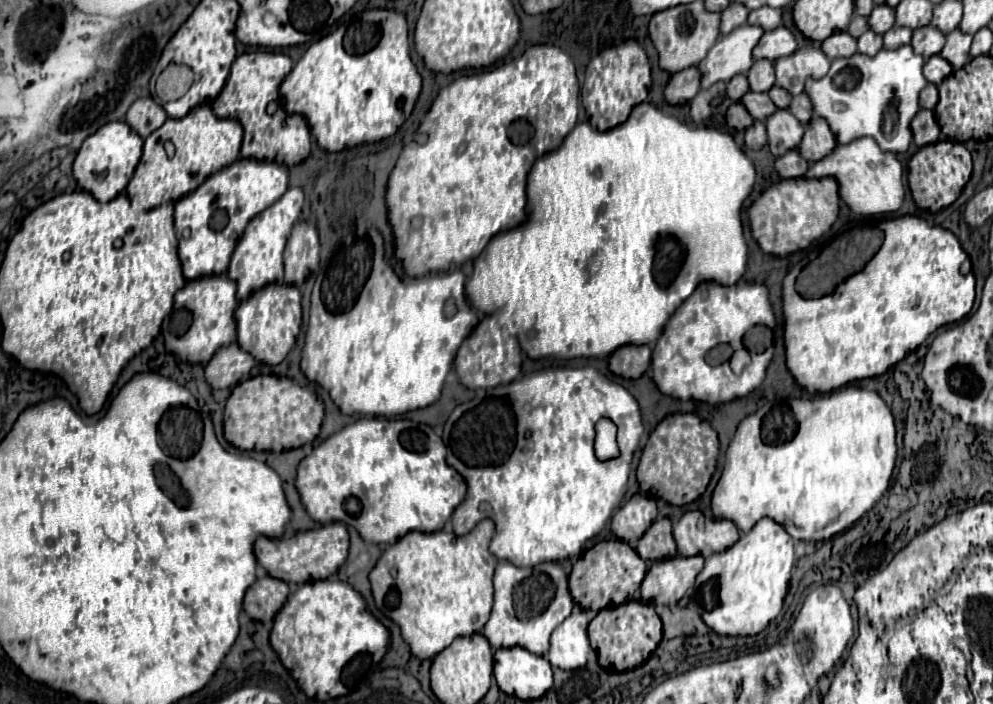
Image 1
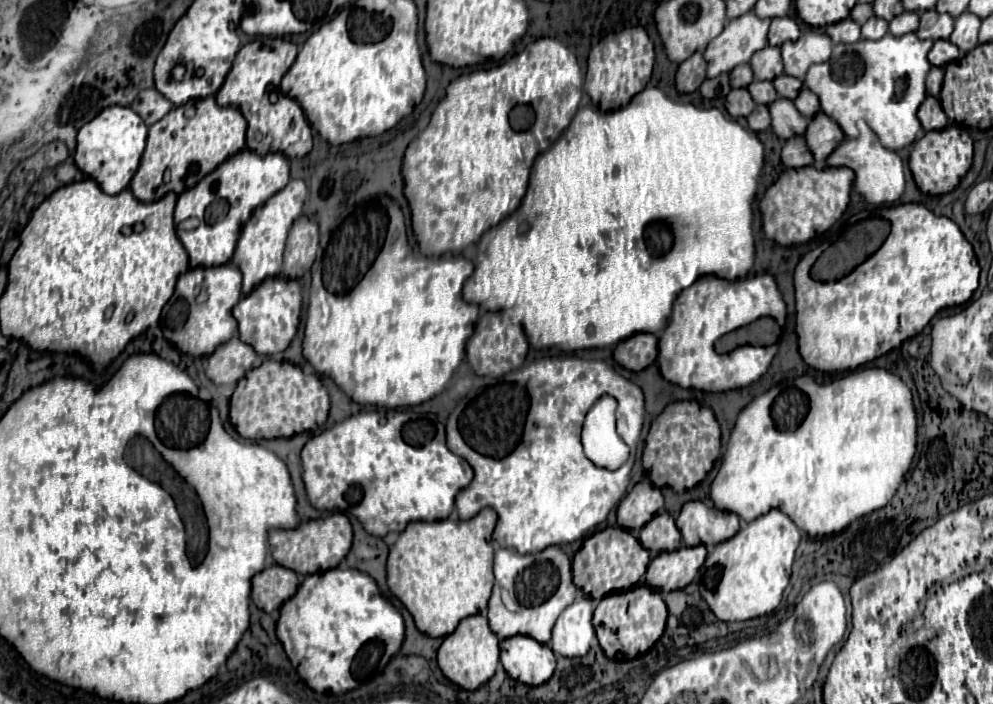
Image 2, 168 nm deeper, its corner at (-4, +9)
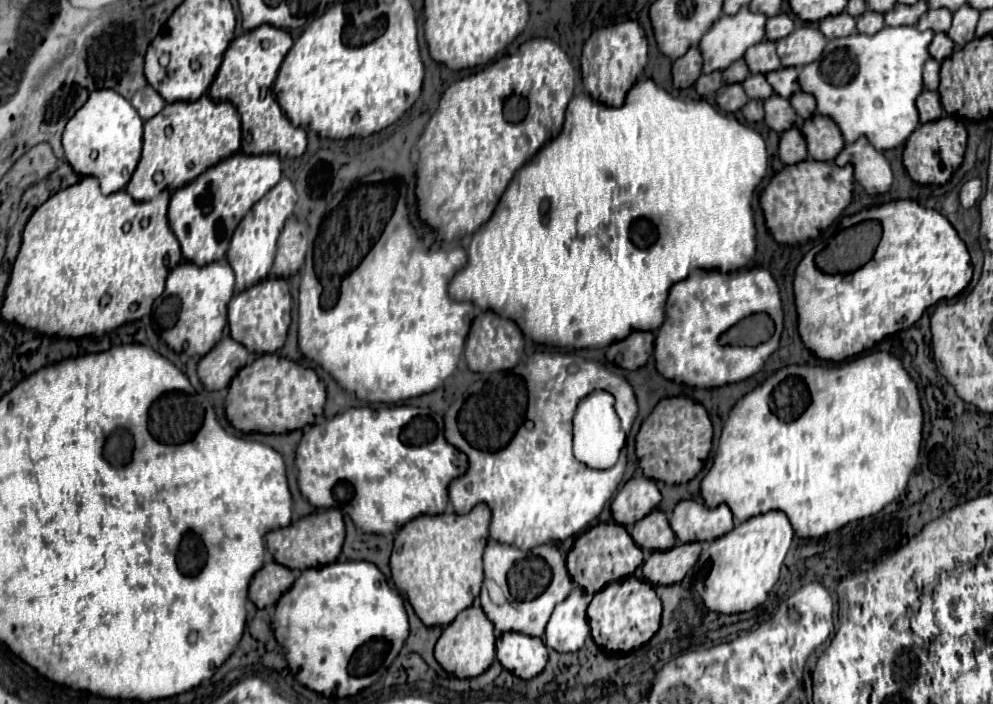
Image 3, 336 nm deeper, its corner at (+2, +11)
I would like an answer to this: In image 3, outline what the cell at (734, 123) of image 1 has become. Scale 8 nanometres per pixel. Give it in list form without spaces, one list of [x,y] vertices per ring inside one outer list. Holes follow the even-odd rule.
[[[732,83],[732,85],[722,85],[716,93],[716,105],[724,111],[724,113],[736,113],[738,109],[742,109],[746,105],[748,97],[742,89],[740,83]]]

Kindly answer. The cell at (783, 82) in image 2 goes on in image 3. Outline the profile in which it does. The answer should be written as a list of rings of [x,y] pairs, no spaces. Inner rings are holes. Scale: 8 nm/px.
[[[780,67],[772,73],[768,73],[766,77],[768,77],[768,83],[772,85],[772,89],[784,99],[792,97],[792,93],[796,93],[800,89],[798,87],[798,69],[796,67]]]

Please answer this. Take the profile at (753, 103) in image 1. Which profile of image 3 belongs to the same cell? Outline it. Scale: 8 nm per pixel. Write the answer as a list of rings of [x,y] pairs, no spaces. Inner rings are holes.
[[[764,73],[748,75],[748,77],[742,81],[742,85],[744,85],[744,91],[746,91],[746,95],[748,95],[750,99],[768,99],[768,97],[774,93],[772,87],[768,85]]]

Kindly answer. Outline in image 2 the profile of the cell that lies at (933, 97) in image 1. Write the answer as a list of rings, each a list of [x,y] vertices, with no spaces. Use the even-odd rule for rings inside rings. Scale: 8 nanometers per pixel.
[[[932,67],[928,77],[926,77],[926,93],[938,97],[940,89],[942,89],[942,79],[944,79],[944,69],[940,67]]]

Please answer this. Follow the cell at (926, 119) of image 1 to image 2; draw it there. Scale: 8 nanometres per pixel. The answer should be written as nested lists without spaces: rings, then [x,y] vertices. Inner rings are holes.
[[[926,97],[922,107],[918,109],[918,119],[924,127],[924,131],[934,131],[934,129],[944,129],[948,125],[946,113],[942,111],[942,105],[938,97]]]

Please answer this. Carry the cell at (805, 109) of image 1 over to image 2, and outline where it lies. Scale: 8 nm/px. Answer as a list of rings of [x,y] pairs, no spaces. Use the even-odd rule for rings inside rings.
[[[802,87],[800,95],[794,99],[794,105],[798,107],[798,111],[800,111],[806,119],[812,119],[812,117],[820,111],[818,97],[816,97],[808,87]]]

